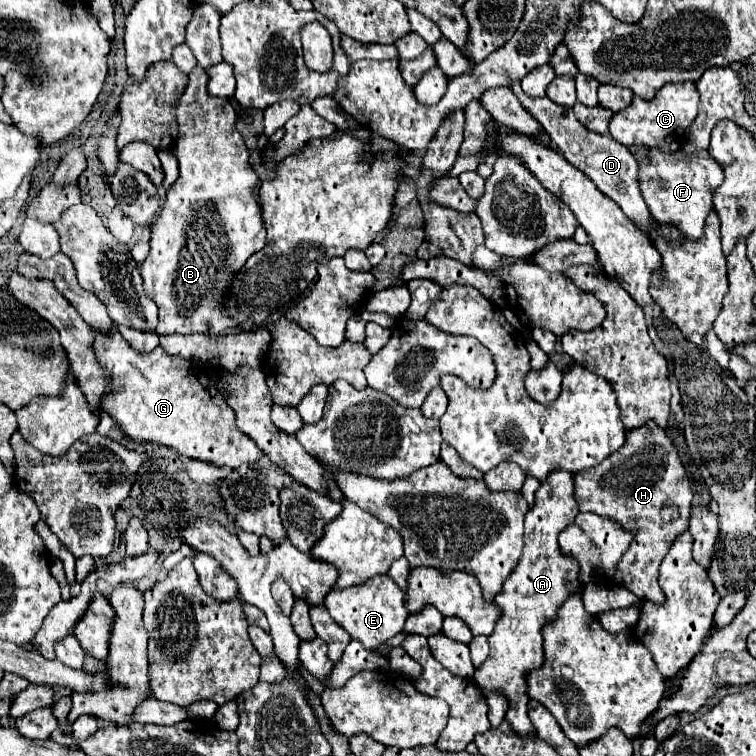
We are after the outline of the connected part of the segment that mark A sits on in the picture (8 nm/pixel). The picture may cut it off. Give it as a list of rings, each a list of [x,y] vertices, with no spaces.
[[[555,469],[551,471],[551,477],[543,481],[543,485],[547,487],[537,489],[535,503],[525,515],[525,547],[519,563],[495,597],[495,603],[503,609],[503,615],[489,639],[489,659],[473,675],[483,693],[499,689],[507,695],[509,711],[505,719],[515,727],[515,731],[519,731],[519,735],[535,735],[535,729],[527,717],[527,675],[543,665],[543,627],[555,621],[557,609],[571,593],[577,593],[581,585],[579,563],[563,555],[557,545],[559,531],[571,525],[579,513],[573,497],[573,475],[563,469]]]

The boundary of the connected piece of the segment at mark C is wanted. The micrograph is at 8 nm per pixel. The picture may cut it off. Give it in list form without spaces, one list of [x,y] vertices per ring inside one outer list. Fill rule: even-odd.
[[[667,83],[657,91],[653,99],[641,99],[633,97],[631,105],[619,113],[615,113],[609,121],[609,133],[611,137],[625,145],[645,145],[645,147],[661,147],[671,141],[679,141],[685,137],[687,127],[693,123],[699,107],[699,93],[695,89],[695,83]]]

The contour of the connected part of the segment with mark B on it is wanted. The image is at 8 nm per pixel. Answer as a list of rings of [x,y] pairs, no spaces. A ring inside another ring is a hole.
[[[197,67],[189,75],[187,91],[179,97],[175,113],[179,123],[175,145],[179,179],[169,187],[165,203],[151,225],[151,251],[141,265],[141,275],[145,291],[159,307],[157,335],[203,333],[209,337],[221,337],[237,327],[223,305],[229,295],[229,287],[247,259],[267,245],[261,207],[253,197],[257,175],[249,165],[249,149],[241,133],[235,129],[235,111],[227,99],[207,95],[207,73],[203,67]]]

